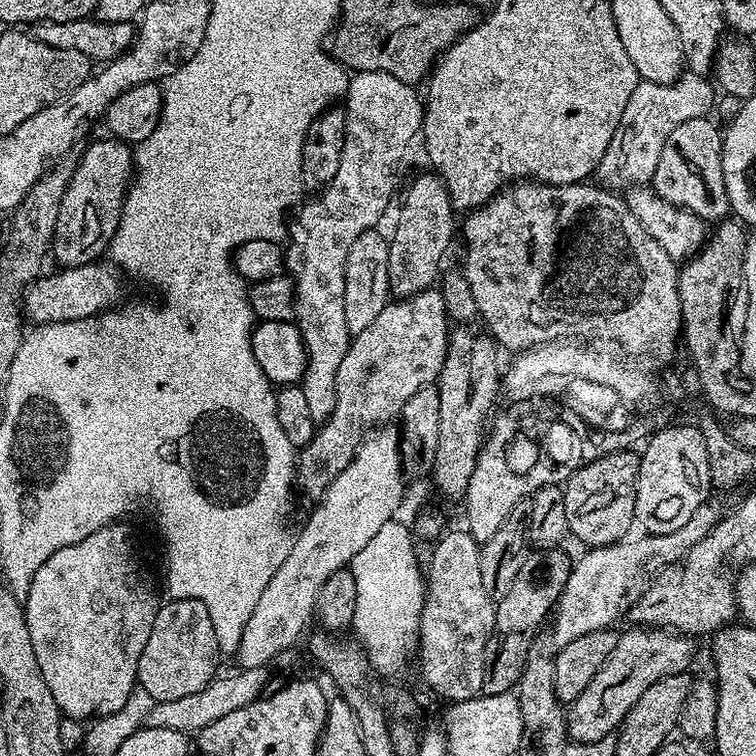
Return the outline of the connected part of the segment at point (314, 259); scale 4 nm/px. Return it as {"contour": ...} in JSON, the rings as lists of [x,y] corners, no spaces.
{"contour":[[[358,72],[349,79],[348,91],[342,100],[346,114],[346,138],[342,146],[342,163],[338,174],[329,184],[325,184],[317,200],[309,204],[301,203],[290,220],[290,235],[286,240],[286,272],[296,285],[294,301],[294,323],[304,339],[304,349],[308,355],[302,387],[306,394],[306,407],[317,422],[330,418],[337,397],[338,368],[346,357],[350,333],[346,326],[346,254],[354,246],[358,234],[373,231],[384,216],[392,191],[396,188],[396,171],[404,151],[412,144],[412,139],[421,135],[424,127],[424,100],[413,85],[394,78],[385,72]]]}

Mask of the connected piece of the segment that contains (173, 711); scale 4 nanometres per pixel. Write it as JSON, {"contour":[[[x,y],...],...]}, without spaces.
{"contour":[[[266,666],[239,669],[238,674],[230,674],[224,678],[215,677],[206,688],[197,693],[186,694],[183,698],[155,701],[147,716],[147,727],[178,730],[185,734],[199,733],[210,722],[216,722],[223,715],[240,710],[259,699],[267,689],[268,671]]]}

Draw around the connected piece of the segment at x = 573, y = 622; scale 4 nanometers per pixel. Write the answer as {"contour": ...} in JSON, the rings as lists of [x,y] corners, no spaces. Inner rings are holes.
{"contour":[[[709,502],[698,506],[685,524],[678,526],[678,530],[670,530],[670,534],[633,535],[604,548],[588,548],[585,556],[577,560],[575,557],[550,620],[553,649],[559,650],[574,642],[574,638],[582,638],[582,634],[615,625],[615,620],[623,612],[627,613],[639,602],[641,591],[662,569],[683,560],[698,542],[702,542],[702,538],[712,535],[712,527],[720,523],[721,515],[722,509],[715,502]]]}

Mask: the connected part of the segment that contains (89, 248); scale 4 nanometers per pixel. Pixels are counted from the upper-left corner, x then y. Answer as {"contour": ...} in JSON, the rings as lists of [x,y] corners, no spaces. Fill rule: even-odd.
{"contour":[[[107,139],[94,141],[81,154],[80,161],[75,161],[66,194],[62,194],[50,252],[64,268],[99,261],[111,246],[120,215],[124,213],[124,199],[134,175],[134,152],[125,141]]]}

